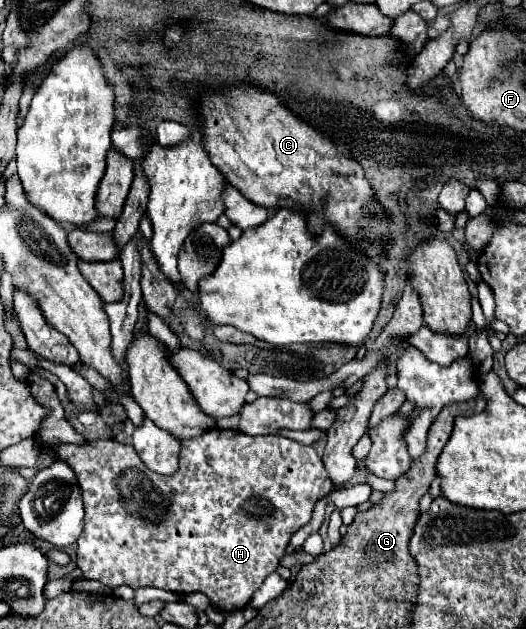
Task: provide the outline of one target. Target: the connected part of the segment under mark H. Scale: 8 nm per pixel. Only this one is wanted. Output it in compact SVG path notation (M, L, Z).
M213 428L213 430L209 430L209 432L205 432L197 438L181 442L179 470L171 476L153 474L141 462L141 458L133 450L133 446L127 446L127 444L121 444L121 442L115 442L115 440L91 440L85 446L59 444L53 458L69 462L69 466L75 470L75 474L79 478L79 486L81 486L81 494L83 494L83 502L85 502L85 528L83 528L81 538L77 540L77 566L83 570L83 578L99 580L101 584L105 584L109 588L127 584L133 590L143 588L143 586L155 586L155 588L171 590L171 592L177 592L177 594L201 592L209 598L209 602L215 608L225 610L225 612L245 608L245 604L251 600L253 592L261 586L265 576L271 574L279 566L279 560L285 554L285 548L287 548L291 536L311 520L313 506L333 490L333 482L331 482L321 458L313 450L313 446L303 446L295 440L289 440L289 438L281 436L281 434L275 434L275 436L245 436L237 430Z

